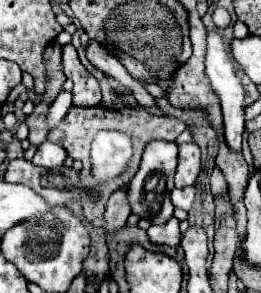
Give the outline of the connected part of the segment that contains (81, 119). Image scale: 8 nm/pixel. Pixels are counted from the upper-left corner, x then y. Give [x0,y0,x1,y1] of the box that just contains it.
[48,106,186,228]

